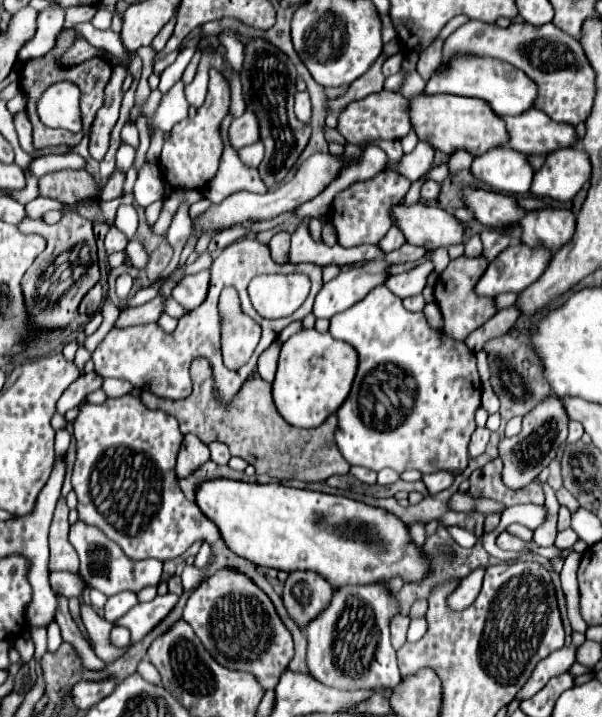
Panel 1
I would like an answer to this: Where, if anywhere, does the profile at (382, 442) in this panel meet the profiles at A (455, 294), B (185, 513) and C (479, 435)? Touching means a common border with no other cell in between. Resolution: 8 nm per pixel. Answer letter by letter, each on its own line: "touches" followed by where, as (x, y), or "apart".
A: touches (450, 336)
B: apart
C: touches (468, 443)

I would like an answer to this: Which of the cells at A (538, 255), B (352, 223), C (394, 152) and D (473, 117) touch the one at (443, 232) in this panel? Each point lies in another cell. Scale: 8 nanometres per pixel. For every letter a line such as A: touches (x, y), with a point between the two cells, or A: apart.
A: apart
B: touches (390, 210)
C: apart
D: apart

